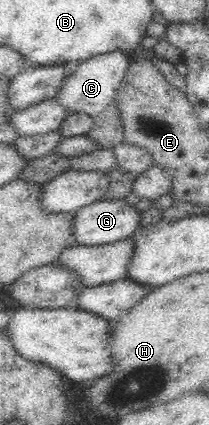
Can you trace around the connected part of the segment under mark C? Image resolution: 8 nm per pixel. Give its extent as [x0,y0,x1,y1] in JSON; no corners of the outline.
[54,50,131,118]

